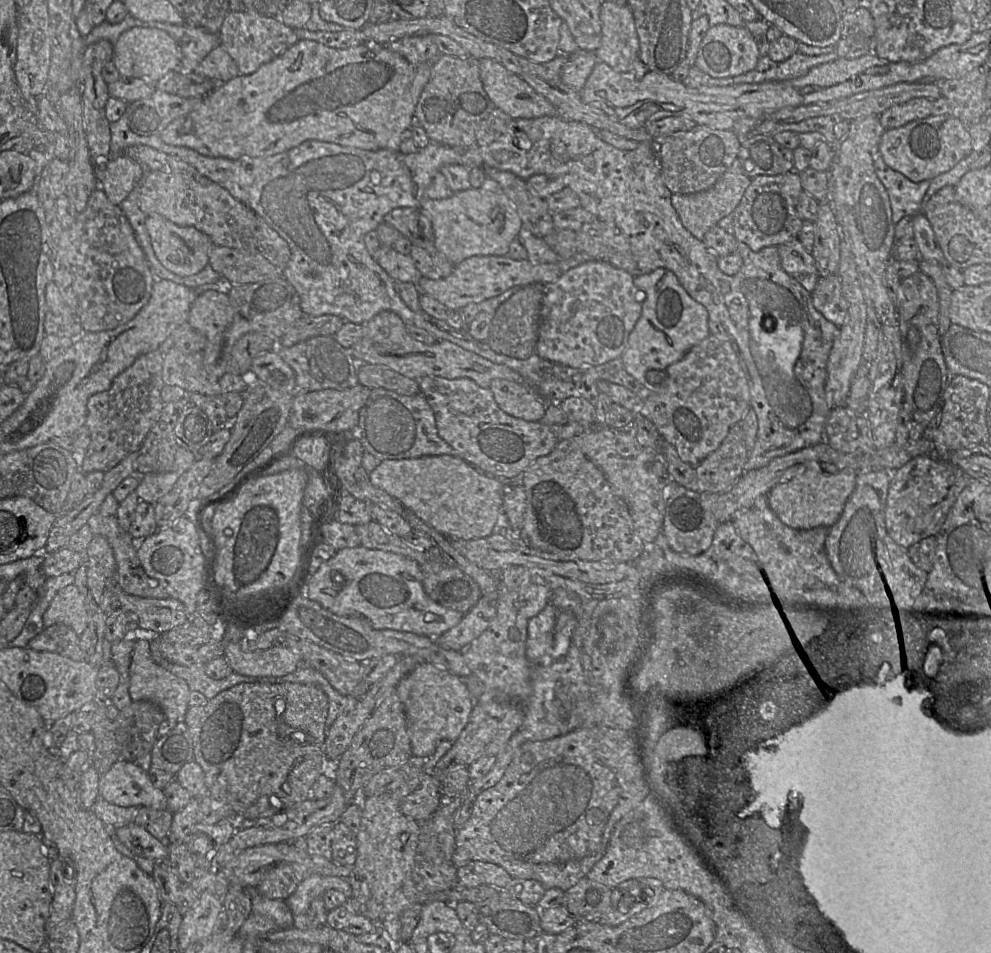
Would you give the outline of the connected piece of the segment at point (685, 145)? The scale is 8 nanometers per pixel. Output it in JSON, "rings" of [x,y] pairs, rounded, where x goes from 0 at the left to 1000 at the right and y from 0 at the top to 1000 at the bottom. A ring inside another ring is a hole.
{"rings":[[[711,131],[679,140],[662,152],[670,194],[678,204],[699,204],[718,196],[744,166],[748,147],[739,136]]]}

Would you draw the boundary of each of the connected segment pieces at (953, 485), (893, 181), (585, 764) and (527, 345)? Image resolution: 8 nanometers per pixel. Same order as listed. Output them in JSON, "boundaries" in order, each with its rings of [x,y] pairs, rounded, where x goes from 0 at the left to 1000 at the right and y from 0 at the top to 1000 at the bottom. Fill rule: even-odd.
{"boundaries":[[[[941,477],[922,480],[900,494],[893,532],[893,552],[900,567],[917,575],[928,567],[945,562],[969,516],[981,502],[970,491]]],[[[888,162],[882,166],[882,177],[896,203],[902,235],[913,227],[922,228],[926,224],[931,224],[930,211],[939,189],[920,191],[894,173]]],[[[599,741],[599,745],[594,745],[594,750],[591,754],[590,761],[588,763],[579,765],[571,770],[553,775],[553,776],[547,776],[547,778],[530,778],[527,780],[520,788],[518,795],[512,805],[508,815],[505,817],[505,820],[498,824],[495,827],[492,827],[488,830],[486,830],[479,838],[476,847],[476,853],[474,858],[463,869],[459,872],[459,893],[456,899],[456,906],[460,909],[466,909],[469,907],[472,907],[474,903],[488,903],[488,905],[493,905],[497,906],[501,908],[506,909],[509,911],[515,919],[518,921],[523,921],[523,922],[537,922],[545,925],[551,933],[554,932],[564,932],[566,933],[569,937],[578,931],[586,921],[592,920],[592,917],[596,914],[596,912],[599,910],[599,908],[608,899],[608,897],[612,894],[613,888],[616,882],[616,878],[618,875],[618,872],[620,868],[636,852],[641,850],[652,837],[655,833],[655,827],[654,827],[654,822],[652,820],[652,813],[651,813],[651,807],[649,805],[649,801],[647,797],[647,792],[646,788],[644,785],[639,780],[638,776],[638,768],[629,766],[629,765],[624,765],[624,764],[617,764],[615,762],[610,762],[609,759],[609,747],[601,747],[601,743]]],[[[548,297],[531,299],[502,323],[496,331],[493,353],[490,357],[490,360],[498,369],[520,377],[532,377],[540,371],[549,299]]]]}

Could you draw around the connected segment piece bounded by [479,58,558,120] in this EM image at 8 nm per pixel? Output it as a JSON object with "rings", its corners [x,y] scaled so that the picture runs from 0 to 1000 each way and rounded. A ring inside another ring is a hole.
{"rings":[[[496,62],[483,64],[487,92],[499,113],[518,126],[561,122],[561,113],[526,81]]]}

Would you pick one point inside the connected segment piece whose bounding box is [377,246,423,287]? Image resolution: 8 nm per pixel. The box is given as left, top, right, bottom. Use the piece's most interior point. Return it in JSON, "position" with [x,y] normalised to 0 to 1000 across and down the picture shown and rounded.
{"position":[402,279]}

